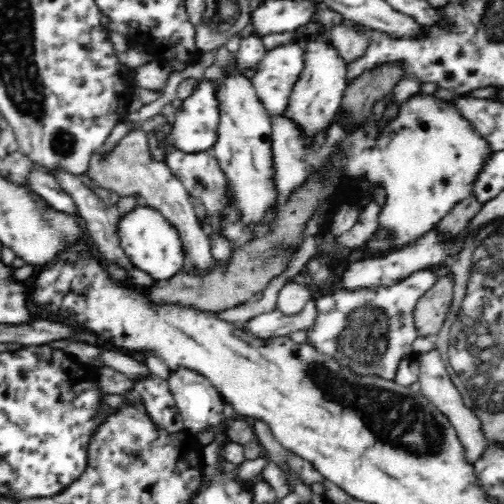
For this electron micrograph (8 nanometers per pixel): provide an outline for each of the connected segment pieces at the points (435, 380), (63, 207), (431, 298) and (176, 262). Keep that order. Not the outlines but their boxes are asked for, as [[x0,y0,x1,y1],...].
[[418,348,487,466],[30,167,80,221],[414,271,453,337],[118,203,185,282]]

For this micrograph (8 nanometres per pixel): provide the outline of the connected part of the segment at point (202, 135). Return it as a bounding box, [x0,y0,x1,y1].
[171,75,221,155]

